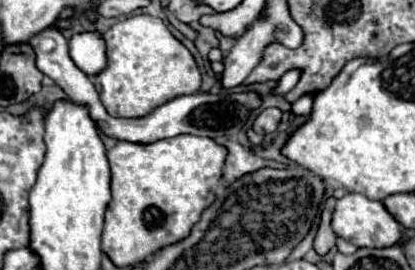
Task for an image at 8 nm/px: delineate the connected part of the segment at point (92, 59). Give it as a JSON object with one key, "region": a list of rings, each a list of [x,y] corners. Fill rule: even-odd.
{"region":[[[98,32],[74,34],[72,40],[70,40],[70,58],[88,76],[98,74],[106,66],[104,40],[100,38]]]}

